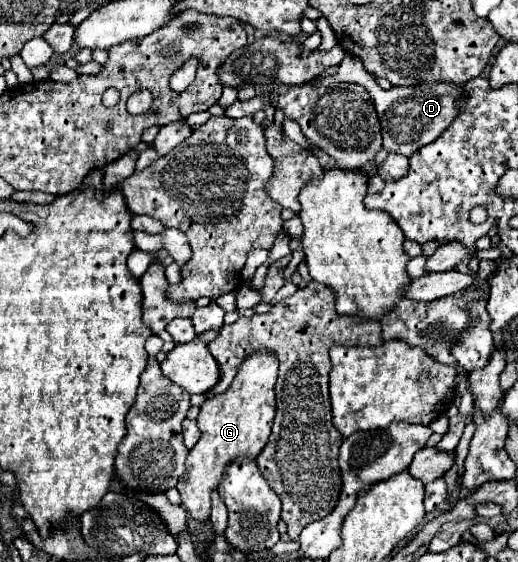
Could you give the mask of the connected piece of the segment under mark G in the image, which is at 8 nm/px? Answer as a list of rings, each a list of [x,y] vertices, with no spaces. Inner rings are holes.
[[[268,352],[252,354],[242,362],[232,386],[226,392],[212,396],[202,404],[200,414],[196,418],[198,428],[202,430],[202,438],[190,450],[186,458],[186,472],[176,486],[182,496],[184,510],[194,520],[200,522],[210,520],[212,512],[210,498],[212,492],[218,488],[220,478],[224,476],[228,464],[240,458],[256,460],[262,448],[266,446],[272,420],[276,414],[276,398],[274,398],[276,376],[278,376],[278,360],[272,354]]]

